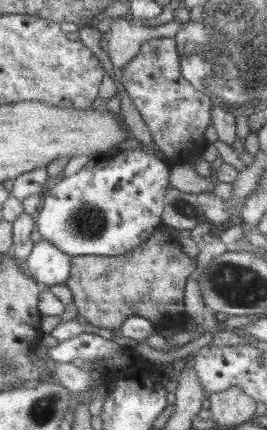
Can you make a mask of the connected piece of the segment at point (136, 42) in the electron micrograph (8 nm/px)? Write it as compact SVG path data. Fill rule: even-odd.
M125 17L112 19L108 32L108 55L113 67L124 68L137 54L145 41L155 38L175 38L184 29L181 21L169 21L159 27L133 23Z

